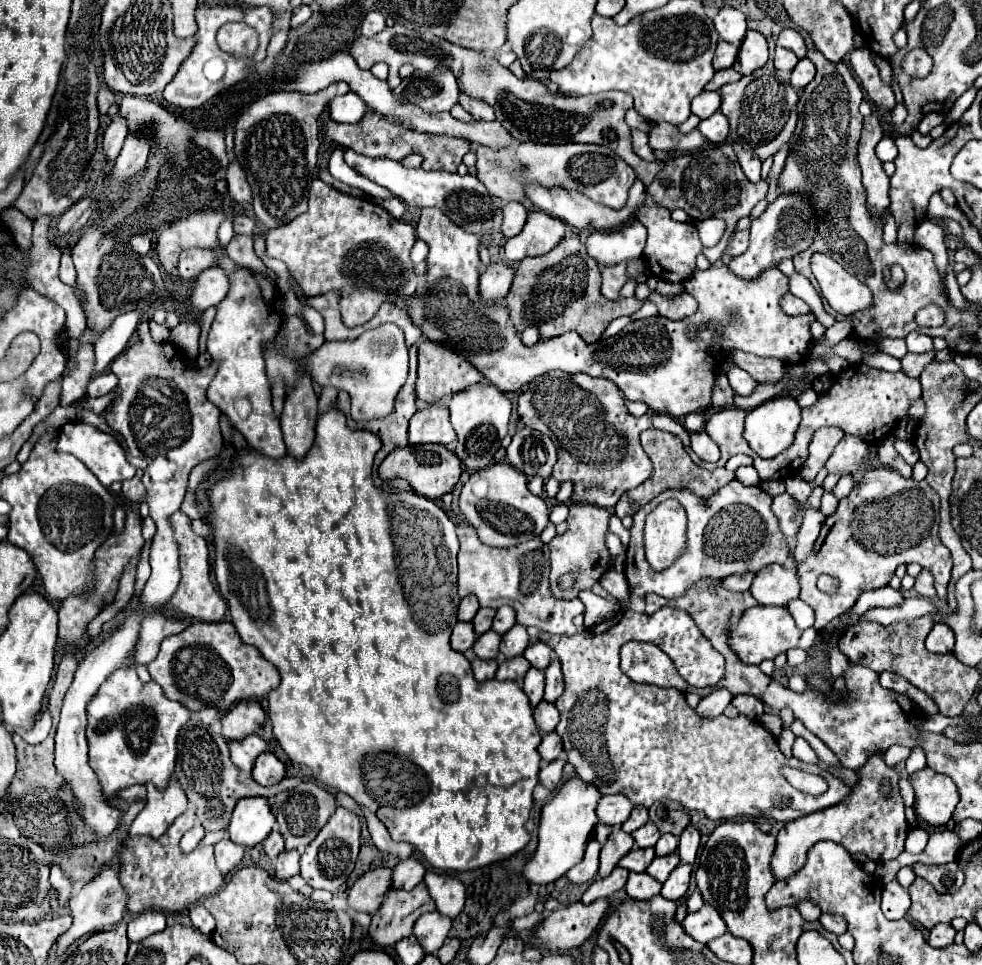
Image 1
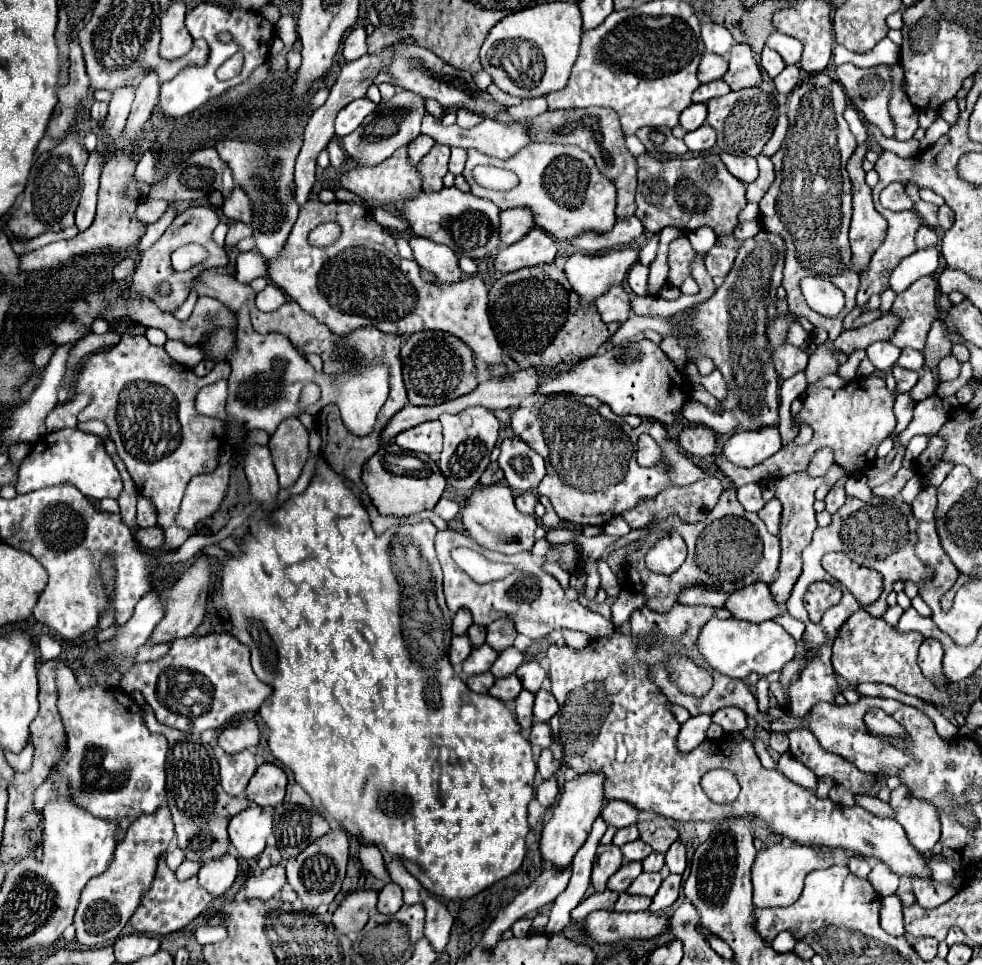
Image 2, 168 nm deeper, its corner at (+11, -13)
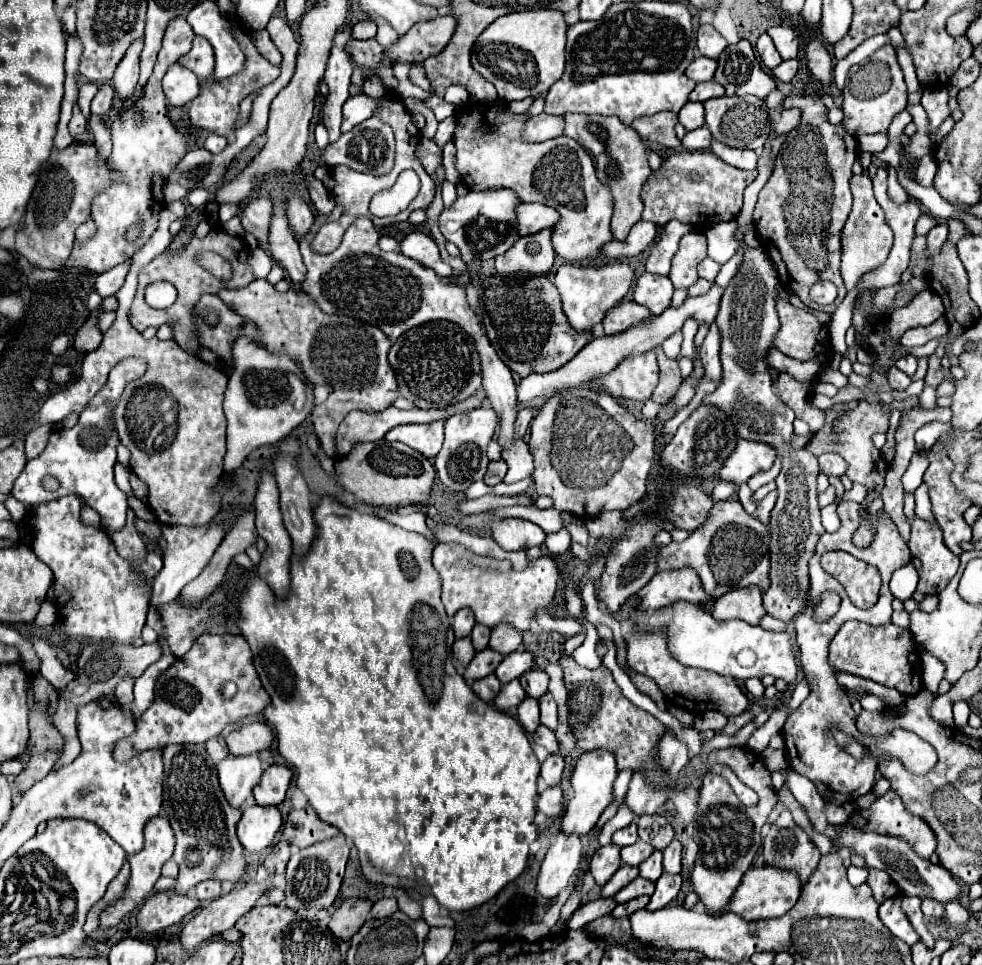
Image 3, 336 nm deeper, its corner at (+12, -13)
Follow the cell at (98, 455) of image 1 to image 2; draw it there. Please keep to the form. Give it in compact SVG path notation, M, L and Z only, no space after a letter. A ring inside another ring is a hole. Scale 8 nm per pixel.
M60 429L54 433L48 433L44 439L32 445L32 451L26 455L26 459L20 463L18 493L30 493L36 489L60 485L60 483L72 483L84 497L88 499L118 499L122 491L122 479L120 473L112 461L112 457L104 449L104 439L92 433L84 433L80 429Z

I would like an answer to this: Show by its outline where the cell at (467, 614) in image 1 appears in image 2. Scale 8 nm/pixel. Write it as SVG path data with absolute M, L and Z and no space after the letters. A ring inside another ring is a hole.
M460 609L452 621L452 633L454 635L464 635L468 631L468 627L472 625L472 615L468 609Z

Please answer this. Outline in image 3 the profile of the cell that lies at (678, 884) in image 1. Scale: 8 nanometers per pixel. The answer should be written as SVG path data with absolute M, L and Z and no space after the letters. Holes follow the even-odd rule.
M663 873L657 883L655 883L655 893L651 895L651 901L649 905L645 907L647 911L657 911L657 909L663 909L665 905L669 905L677 893L681 889L681 875L669 875L669 873Z

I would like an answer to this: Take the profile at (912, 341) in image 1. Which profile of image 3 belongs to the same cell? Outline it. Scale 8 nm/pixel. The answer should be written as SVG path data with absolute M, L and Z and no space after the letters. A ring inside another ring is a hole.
M903 355L895 361L895 367L899 367L903 373L907 373L909 377L913 377L915 369L917 369L917 357L915 355Z

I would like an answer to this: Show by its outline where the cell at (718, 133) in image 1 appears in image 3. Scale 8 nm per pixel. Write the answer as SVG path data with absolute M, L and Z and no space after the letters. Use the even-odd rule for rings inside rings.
M699 127L699 129L693 129L693 131L687 131L687 135L683 137L683 147L689 149L689 151L703 151L703 149L709 149L711 147L711 131L707 131L707 127Z

